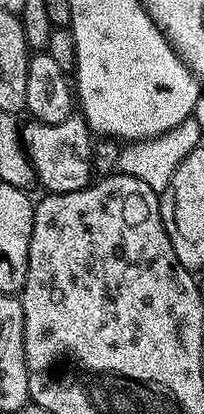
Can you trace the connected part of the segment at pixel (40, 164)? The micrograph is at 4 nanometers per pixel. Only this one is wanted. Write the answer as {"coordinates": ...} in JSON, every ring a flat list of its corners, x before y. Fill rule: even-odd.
{"coordinates":[[74,113,66,121,58,121,58,125,46,125,35,121,25,122,22,127,24,136,24,148,36,170,39,186,44,186,45,192,61,195,62,193,74,193,78,189,88,186,94,179,94,136,89,129,83,115]]}

